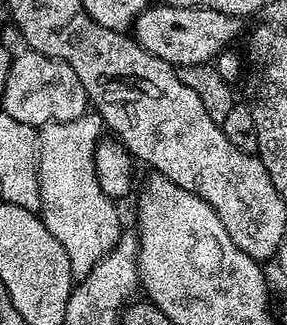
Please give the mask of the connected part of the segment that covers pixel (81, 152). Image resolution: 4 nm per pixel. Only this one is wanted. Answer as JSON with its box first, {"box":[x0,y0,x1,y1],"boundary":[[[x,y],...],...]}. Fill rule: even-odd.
{"box":[38,112,124,276],"boundary":[[[96,112],[76,120],[53,122],[38,130],[38,176],[42,223],[64,244],[70,270],[84,276],[119,240],[124,227],[118,223],[115,199],[104,196],[96,180],[94,153],[104,138],[104,123]]]}

